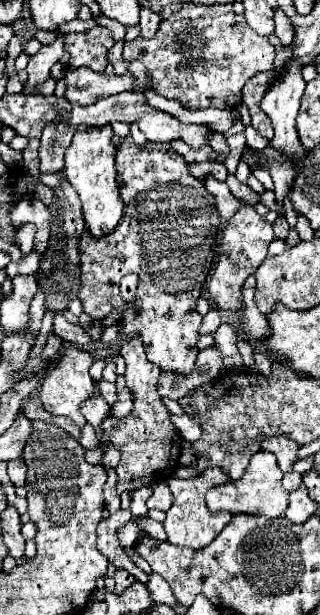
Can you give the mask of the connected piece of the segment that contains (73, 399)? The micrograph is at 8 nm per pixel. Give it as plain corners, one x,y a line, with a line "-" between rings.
66,349
60,357
60,361
56,363
54,369
50,369
44,377
44,383
40,387
40,401
44,405
44,409
50,413
50,415
64,415
68,419
72,419
78,427
84,427
86,421
80,413
80,405
84,399
88,399
94,391
94,381
92,377
88,375
88,369
90,365
94,363
94,357
84,351
84,349

